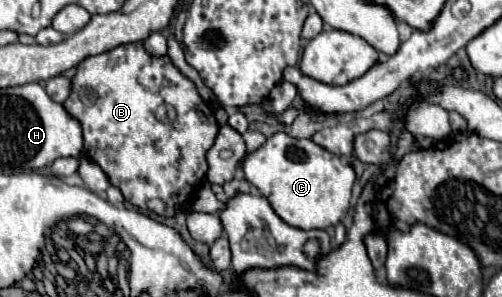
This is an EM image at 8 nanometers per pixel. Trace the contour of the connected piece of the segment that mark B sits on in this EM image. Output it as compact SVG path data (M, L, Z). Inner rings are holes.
M141 42L123 44L97 56L87 56L77 66L77 74L71 80L71 94L63 102L63 108L81 124L83 154L101 166L109 182L123 192L127 202L165 218L173 216L177 210L187 210L181 206L189 206L195 198L195 190L205 182L205 154L213 146L219 124L211 106L197 94L195 84L173 66L169 56L149 56ZM161 104L175 108L175 120L157 120L155 112Z

